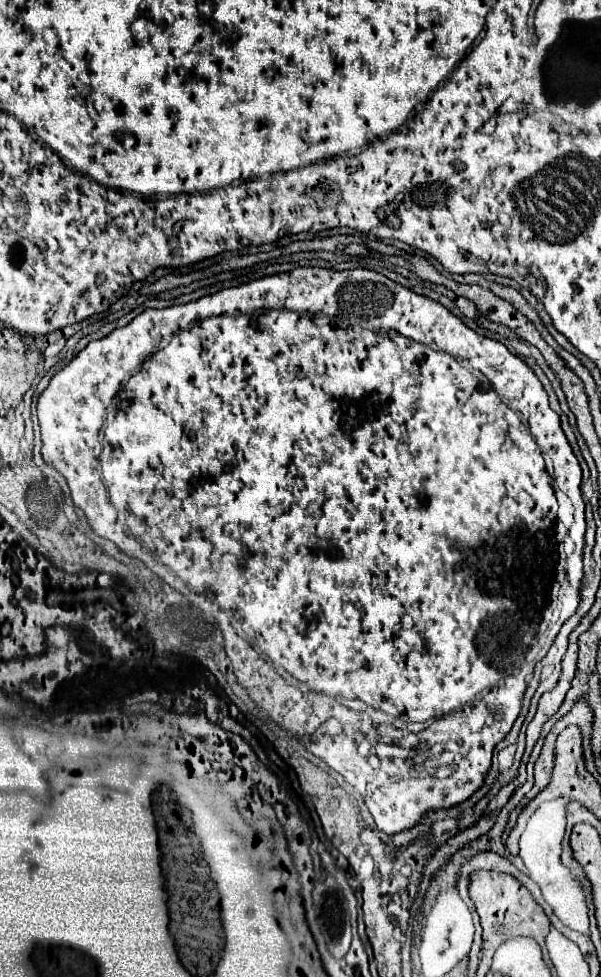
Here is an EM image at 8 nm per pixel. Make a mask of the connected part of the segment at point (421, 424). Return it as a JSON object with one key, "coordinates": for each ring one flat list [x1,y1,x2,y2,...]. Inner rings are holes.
{"coordinates":[[297,267,297,269,293,269,293,271,287,271,287,273,277,273,277,275,269,275,269,277,261,277,261,279,255,279,255,281,249,281,249,283,243,283,243,285,237,285,237,287,229,287,229,289,223,289,223,291,219,291,219,293,215,293,215,295,205,295,205,297,201,297,201,299,197,299,197,301,191,301,191,303,185,303,185,305,173,305,173,307,165,307,165,309,145,309,145,311,143,311,143,313,141,313,141,315,137,315,137,317,135,317,135,319,133,319,133,321,131,321,131,323,129,323,129,325,127,325,127,327,119,327,119,329,115,329,115,331,111,331,111,333,109,333,109,335,107,335,107,337,103,337,103,339,99,339,99,341,91,341,91,343,89,343,89,345,87,345,87,347,85,347,85,349,83,349,83,351,79,351,79,353,77,353,77,357,75,357,75,359,73,359,73,361,71,361,71,363,69,363,69,365,67,365,67,367,65,367,65,369,63,369,63,371,59,371,59,373,57,373,57,375,55,375,55,377,53,377,53,379,51,379,51,381,49,381,49,385,47,385,47,389,45,389,45,391,43,391,43,393,41,393,41,395,39,395,39,399,37,399,37,413,39,413,39,425,41,425,41,439,43,439,43,449,41,449,41,451,43,451,43,459,45,459,45,461,47,461,47,463,51,463,51,465,55,465,55,469,57,469,57,471,59,471,59,473,61,473,61,475,65,475,65,479,67,479,67,483,69,483,69,489,71,489,71,497,73,497,73,503,75,503,75,505,77,505,77,507,79,507,79,509,83,509,83,513,85,513,85,517,87,517,87,521,89,521,89,525,91,525,91,527,93,527,93,531,95,531,95,533,97,533,97,535,99,535,99,537,105,537,105,539,109,539,109,541,113,541,113,543,117,543,117,547,119,547,119,549,121,549,121,551,125,551,125,553,127,553,127,555,131,555,131,557,135,557,135,559,139,559,139,561,143,561,143,563,145,563,145,565,147,565,147,567,149,567,149,569,151,569,151,571,155,571,155,573,157,573,157,575,159,575,159,577,161,577,161,579,165,579,165,581,167,581,167,583,169,583,169,585,171,585,171,587,173,587,173,589,177,589,177,591,179,591,179,593,183,593,183,595,184,595,184,596,185,596,185,597,186,597,186,598,188,598,188,599,191,599,191,601,193,601,193,605,195,605,195,606,197,606,197,607,199,607,199,608,200,608,200,609,201,609,201,610,202,610,202,611,204,611,204,612,206,612,206,613,209,613,209,614,210,614,210,613,211,613,211,615,212,615,212,616,213,616,213,617,214,617,214,618,215,618,215,620,216,620,216,622,217,622,217,623,218,623,218,625,219,625,219,627,220,627,220,629,223,629,223,635,225,635,225,651,227,651,227,655,229,655,229,659,231,659,231,665,233,665,233,673,235,673,235,675,237,675,237,681,239,681,239,683,241,683,241,685,243,685,243,687,245,687,245,689,247,689,247,693,249,693,249,697,251,697,251,699,253,699,253,701,255,701,255,703,257,703,257,705,259,705,259,707,261,707,261,709,263,709,263,711,265,711,265,713,267,713,267,715,269,715,269,717,271,717,271,719,273,719,273,721,275,721,275,723,279,723,279,725,281,725,281,727,283,727,283,729,287,729,287,731,289,731,289,733,295,733,295,737,297,737,297,739,299,739,299,741,301,741,301,743,303,743,303,745,305,745,305,749,307,749,307,751,311,751,311,753,313,753,313,755,317,755,317,757,319,757,319,759,323,759,323,761,325,761,325,763,327,763,327,765,329,765,329,767,331,767,331,769,335,769,335,771,337,771,337,773,341,773,341,775,343,775,343,777,345,777,345,781,347,781,347,783,351,783,351,785,353,785,353,787,355,787,355,789,357,789,357,791,359,791,359,793,361,793,361,795,363,795,363,799,365,799,365,803,367,803,367,807,369,807,369,811,371,811,371,815,373,815,373,819,375,819,375,825,377,825,377,829,379,829,379,831,383,831,383,833,387,833,387,835,397,835,397,833,401,833,401,831,407,831,407,829,411,829,411,827,415,827,415,825,419,825,419,823,421,823,421,819,423,819,423,817,425,817,425,815,427,815,427,813,429,813,429,811,439,811,439,809,449,809,449,807,453,807,453,805,459,805,459,803,463,803,463,801,467,801,467,799,469,799,469,797,471,797,471,795,473,795,473,793,475,793,475,791,477,791,477,789,479,789,479,787,481,787,481,785,483,785,483,779,485,779,485,775,487,775,487,771,489,771,489,767,491,767,491,765,485,765,485,763,491,763,491,755,493,755,493,749,495,749,495,745,497,745,497,743,499,743,499,741,503,741,503,739,505,739,505,735,507,735,507,733,509,733,509,731,511,731,511,727,513,727,513,723,515,723,515,719,517,719,517,717,519,717,519,711,521,711,521,701,523,701,523,696,524,696,524,693,525,693,525,690,526,690,526,679,527,679,527,675,529,675,529,676,530,676,530,675,531,675,531,674,532,674,532,673,533,673,533,671,534,671,534,668,535,668,535,666,536,666,536,664,537,664,537,663,538,663,538,662,539,662,539,661,541,661,541,660,542,660,542,659,543,659,543,658,544,658,544,657,545,657,545,653,547,653,547,652,548,652,548,650,549,650,549,649,550,649,550,647,551,647,551,645,552,645,552,643,553,643,553,641,554,641,554,639,555,639,555,635,557,635,557,633,559,633,559,629,561,629,561,625,563,625,563,623,565,623,565,621,567,621,567,619,569,619,569,617,571,617,571,615,573,615,573,611,575,611,575,609,577,609,577,605,579,605,579,585,581,585,581,579,582,579,582,577,579,577,579,579,573,579,573,577,569,577,569,575,567,575,567,571,569,571,569,557,571,557,571,555,573,555,573,551,575,551,575,541,573,541,573,539,571,539,571,537,569,537,569,527,571,527,571,525,577,525,577,527,579,527,579,535,581,535,581,533,585,533,585,515,583,515,583,511,585,511,585,503,583,503,583,499,581,499,581,491,579,491,579,485,581,485,581,467,579,467,579,463,577,463,577,459,575,459,575,455,573,455,573,451,571,451,571,447,569,447,569,443,567,443,567,437,565,437,565,435,563,435,563,429,561,429,561,423,559,423,559,415,557,415,557,413,555,413,555,411,553,411,553,409,551,409,551,407,549,407,549,400,548,400,548,395,547,395,547,393,545,393,545,391,543,391,543,385,541,385,541,381,539,381,539,379,537,379,537,377,535,377,535,373,533,373,533,371,531,371,531,369,529,369,529,365,527,365,527,363,525,363,525,361,521,361,521,359,519,359,519,357,517,357,517,355,513,355,513,353,509,353,509,349,507,349,507,347,505,347,505,345,503,345,503,343,497,343,497,341,493,341,493,339,487,339,487,337,481,337,481,335,477,335,477,333,475,333,475,331,473,331,473,329,469,329,469,327,467,327,467,325,465,325,465,323,463,323,463,321,461,321,461,319,459,319,459,317,455,317,455,315,453,315,453,313,451,313,451,311,449,311,449,309,445,309,445,307,443,307,443,305,441,305,441,303,437,303,437,301,433,301,433,299,429,299,429,297,423,297,423,295,417,295,417,293,413,293,413,291,411,291,411,289,407,289,407,287,403,287,403,285,397,285,397,283,395,283,395,281,391,281,391,279,387,279,387,277,383,277,383,275,381,275,381,273,377,273,377,271,369,271,369,269,351,269,351,271,333,271,333,269,321,269,321,267],[513,415,517,415,517,417,519,417,519,419,521,419,521,423,523,423,523,425,525,425,525,431,531,431,531,433,529,433,529,439,533,439,533,447,503,447,503,423,505,423,505,419,509,419,509,423,513,423],[145,547,147,547,147,549,149,549,149,551,151,551,151,553,153,553,153,555,155,555,155,557,157,557,157,559,159,559,159,561,161,561,161,563,165,563,165,565,167,565,167,567,169,567,169,569,171,569,171,571,173,571,173,573,175,573,175,575,173,575,173,573,171,573,171,571,169,571,169,569,167,569,167,567,161,567,161,563,157,563,157,559,153,559,153,555,149,555,149,551,145,551],[385,713,389,713,389,715,393,715,393,717,405,717,405,719,403,719,403,721,429,721,429,725,427,725,427,727,425,727,425,729,421,729,421,731,419,731,419,733,415,733,415,743,413,743,413,733,411,733,411,731,409,731,409,729,406,729,406,728,404,728,404,729,397,729,397,727,393,727,393,725,391,725,391,723,390,723,390,722,387,722,387,721,383,721,383,722,381,722,381,721,379,721,379,714,385,714],[447,757,451,757,451,759,453,759,453,761,457,761,457,767,449,767,449,763,421,763,421,761,441,761,441,759,447,759]]}

